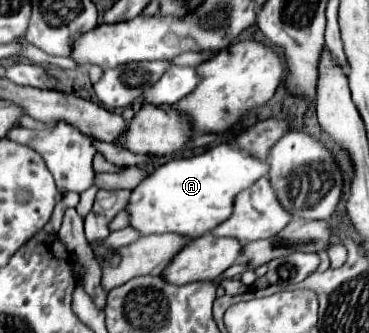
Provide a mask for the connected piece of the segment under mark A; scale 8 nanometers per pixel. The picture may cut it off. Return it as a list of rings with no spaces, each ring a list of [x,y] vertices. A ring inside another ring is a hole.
[[[220,144],[220,146],[206,150],[204,154],[192,156],[192,158],[168,160],[166,164],[158,166],[146,180],[142,180],[142,184],[138,184],[132,190],[132,196],[126,206],[126,212],[130,218],[128,226],[132,226],[142,236],[172,232],[178,236],[198,238],[198,236],[214,230],[222,220],[226,220],[230,216],[234,196],[238,192],[242,192],[242,188],[248,188],[250,184],[254,184],[254,180],[258,180],[258,176],[266,176],[266,162],[250,158],[248,152],[238,150],[234,144]]]

